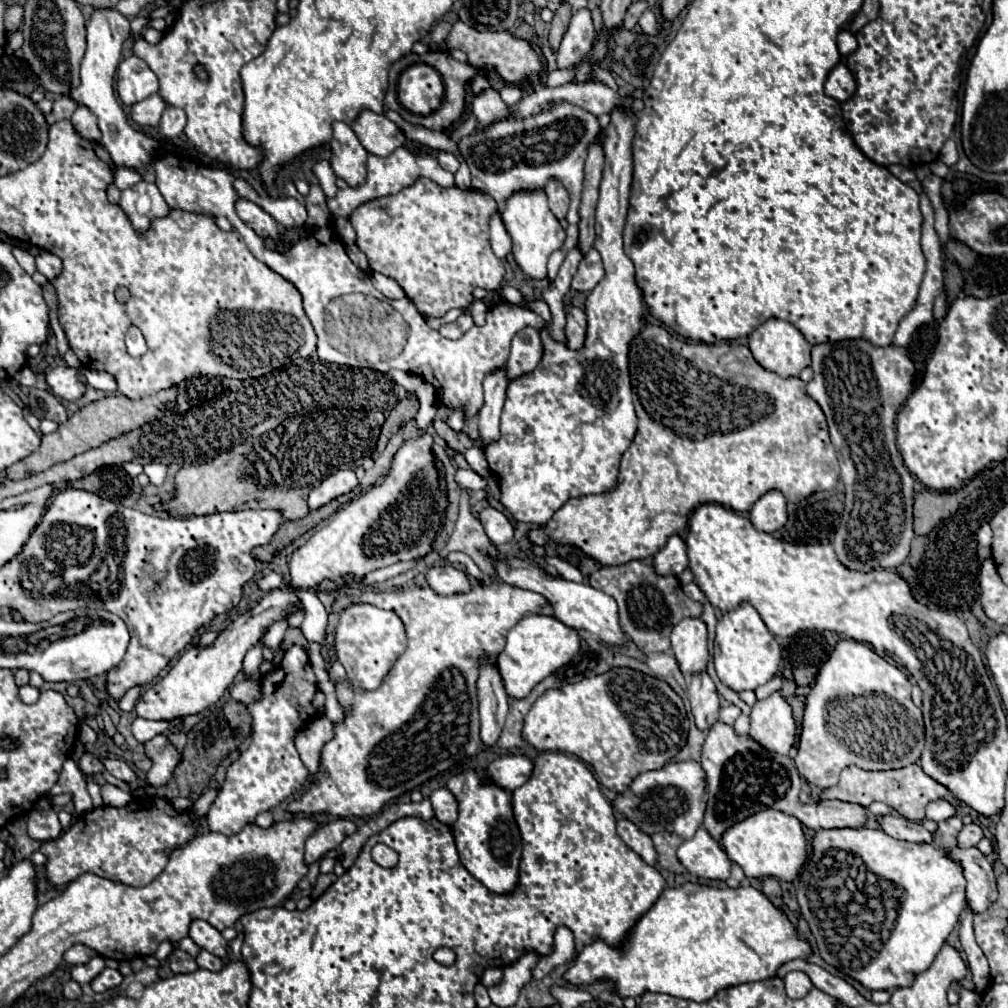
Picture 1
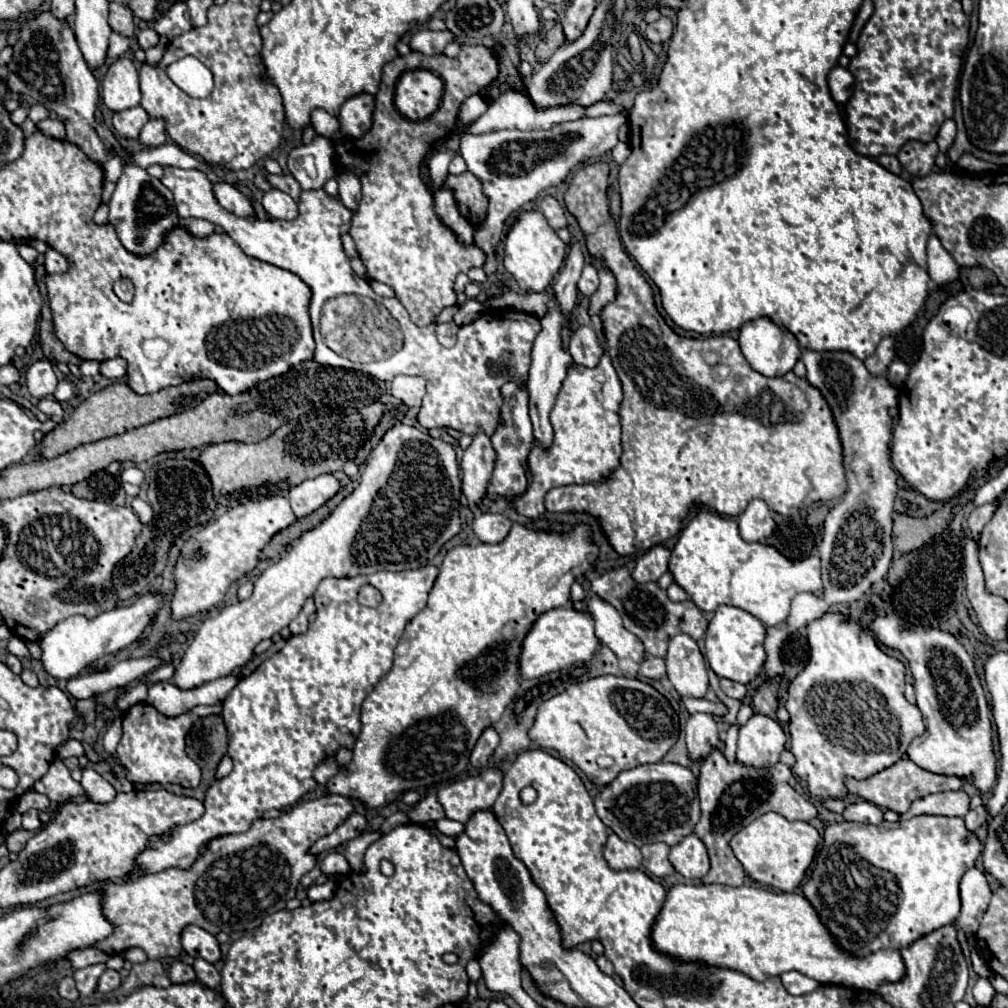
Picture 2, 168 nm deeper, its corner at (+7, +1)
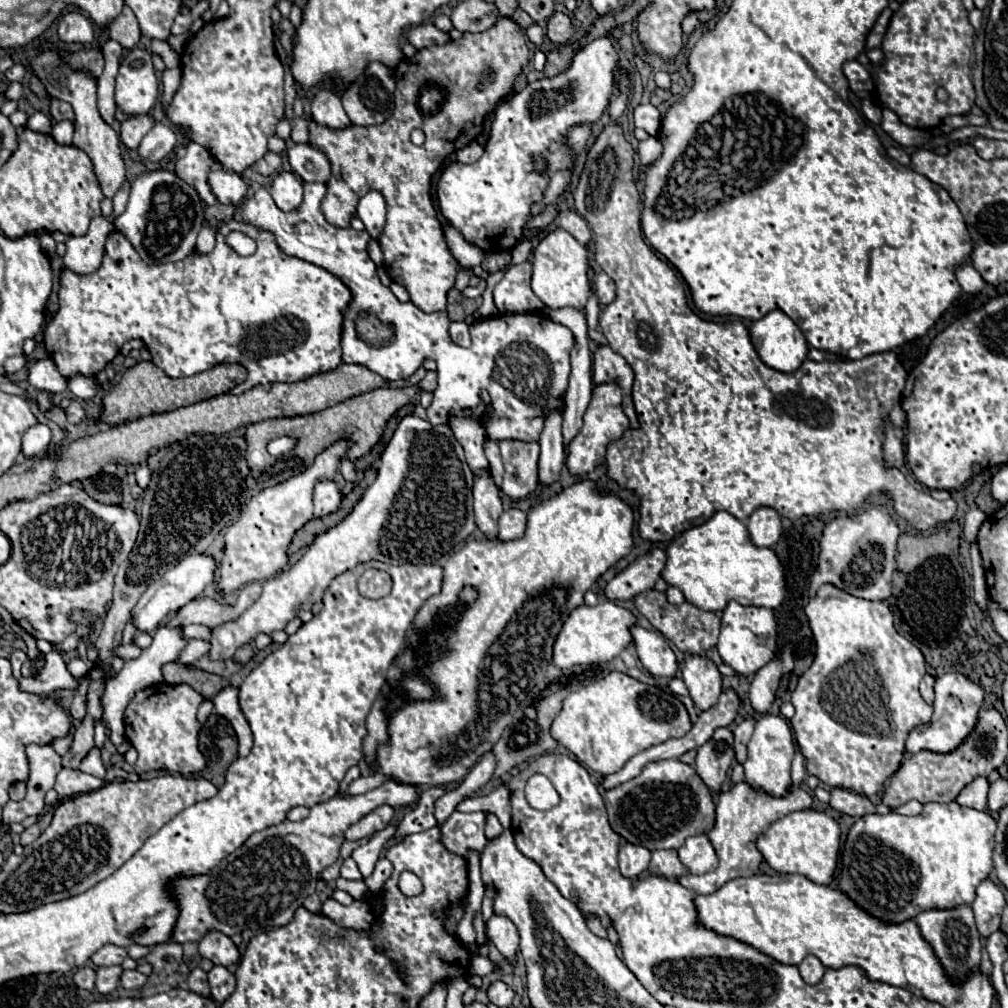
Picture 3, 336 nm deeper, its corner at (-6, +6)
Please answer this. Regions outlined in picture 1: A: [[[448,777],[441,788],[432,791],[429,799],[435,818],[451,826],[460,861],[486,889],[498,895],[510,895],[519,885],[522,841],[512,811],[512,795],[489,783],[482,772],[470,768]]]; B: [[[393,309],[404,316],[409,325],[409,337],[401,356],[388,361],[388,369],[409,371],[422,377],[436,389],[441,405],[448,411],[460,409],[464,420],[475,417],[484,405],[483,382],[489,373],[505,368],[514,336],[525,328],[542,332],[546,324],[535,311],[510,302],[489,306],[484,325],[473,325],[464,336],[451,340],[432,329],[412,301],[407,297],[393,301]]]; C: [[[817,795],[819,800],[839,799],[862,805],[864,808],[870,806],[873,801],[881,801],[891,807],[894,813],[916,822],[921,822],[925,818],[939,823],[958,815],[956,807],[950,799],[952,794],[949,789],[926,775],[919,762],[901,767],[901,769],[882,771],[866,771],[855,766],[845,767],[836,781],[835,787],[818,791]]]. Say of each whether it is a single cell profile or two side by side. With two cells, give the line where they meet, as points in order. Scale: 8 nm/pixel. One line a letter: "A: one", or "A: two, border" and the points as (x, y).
A: two, border (444, 786), (455, 797), (458, 804), (457, 817), (451, 826)
B: one
C: two, border (949, 799), (937, 798), (932, 800), (924, 808), (925, 817)

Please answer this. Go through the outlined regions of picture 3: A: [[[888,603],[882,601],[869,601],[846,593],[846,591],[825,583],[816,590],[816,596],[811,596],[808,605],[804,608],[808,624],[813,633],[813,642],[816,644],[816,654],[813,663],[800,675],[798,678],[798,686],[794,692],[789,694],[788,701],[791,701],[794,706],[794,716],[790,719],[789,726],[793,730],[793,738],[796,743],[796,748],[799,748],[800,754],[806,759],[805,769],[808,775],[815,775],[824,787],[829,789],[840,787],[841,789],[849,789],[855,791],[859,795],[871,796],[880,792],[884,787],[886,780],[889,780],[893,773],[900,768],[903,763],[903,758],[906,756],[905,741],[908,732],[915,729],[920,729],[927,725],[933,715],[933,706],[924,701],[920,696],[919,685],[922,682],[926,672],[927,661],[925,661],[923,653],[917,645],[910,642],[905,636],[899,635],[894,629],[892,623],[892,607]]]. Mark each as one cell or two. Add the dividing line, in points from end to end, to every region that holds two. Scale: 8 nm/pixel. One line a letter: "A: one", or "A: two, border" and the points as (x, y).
A: one

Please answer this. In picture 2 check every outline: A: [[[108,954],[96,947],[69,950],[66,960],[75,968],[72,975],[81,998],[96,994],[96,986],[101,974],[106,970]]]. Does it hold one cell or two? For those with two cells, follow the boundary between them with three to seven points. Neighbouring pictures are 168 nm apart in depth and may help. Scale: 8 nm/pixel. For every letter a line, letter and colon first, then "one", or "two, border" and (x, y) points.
A: two, border (104, 963), (97, 962), (75, 969)

